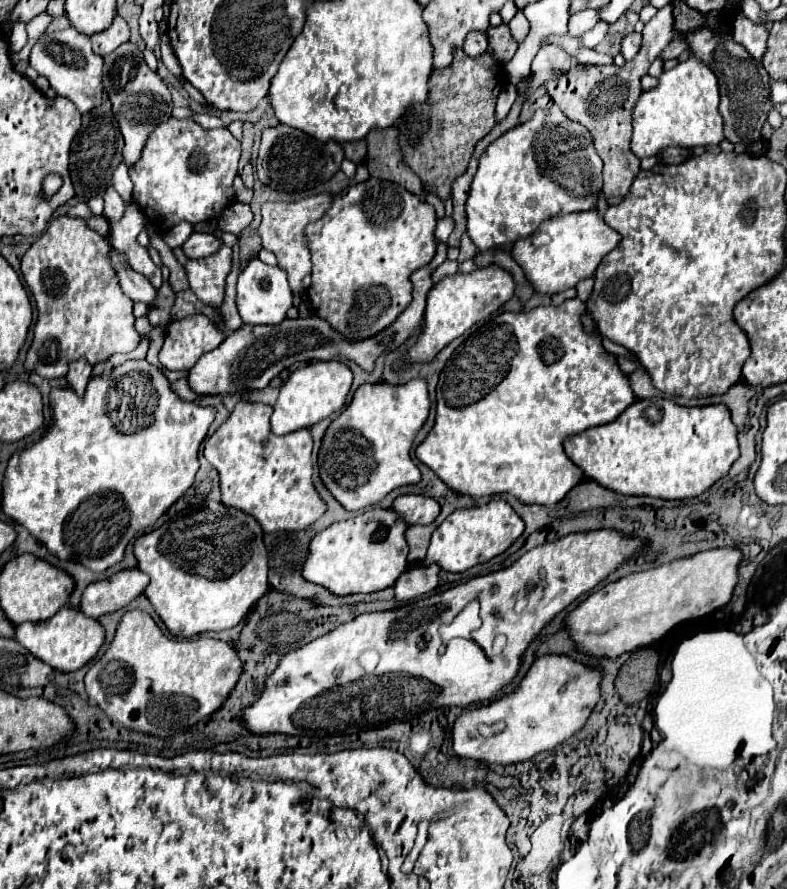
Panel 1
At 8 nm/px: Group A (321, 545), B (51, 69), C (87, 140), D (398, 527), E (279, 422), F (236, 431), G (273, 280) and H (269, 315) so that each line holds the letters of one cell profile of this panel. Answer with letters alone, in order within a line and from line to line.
A D
B
C
E
F
G H

